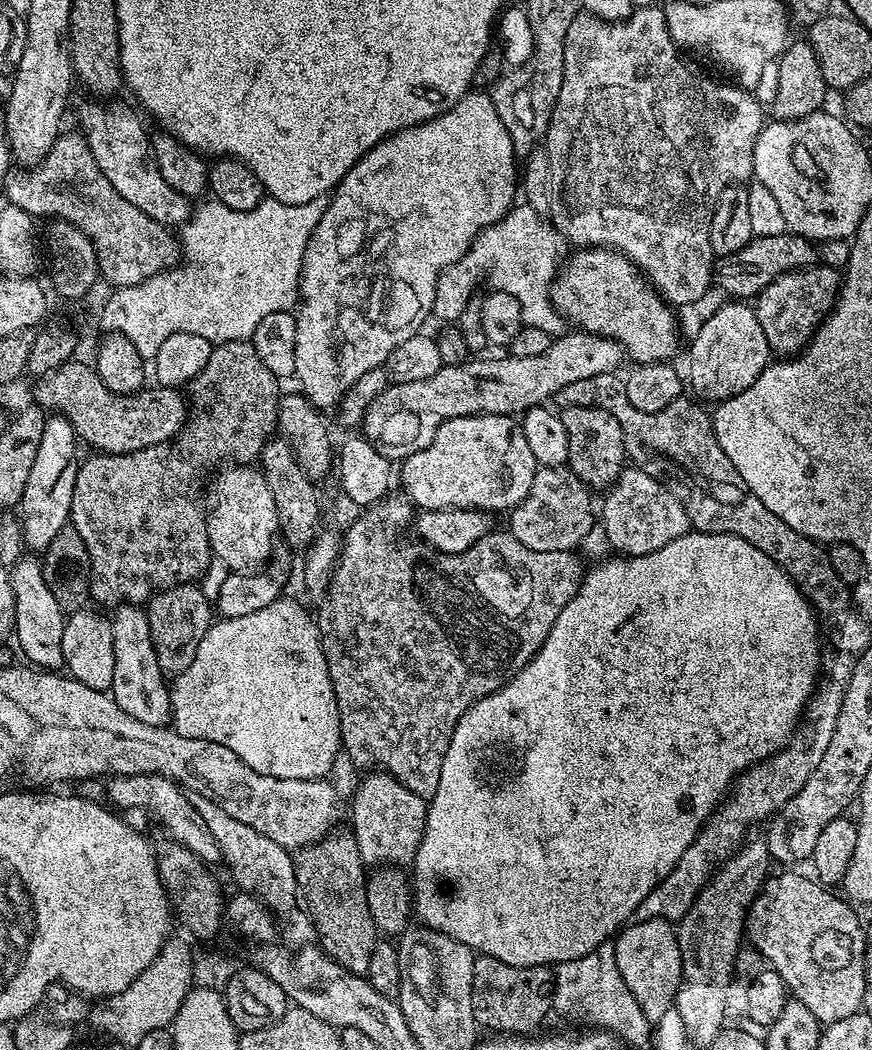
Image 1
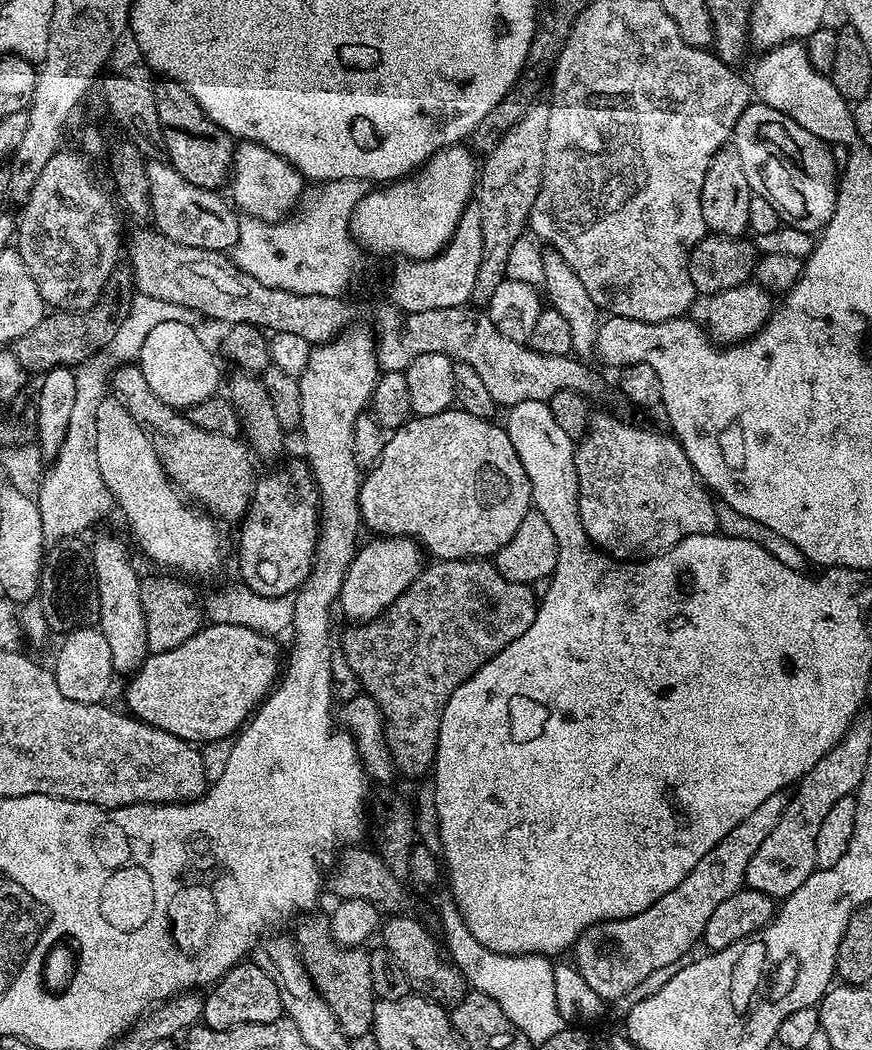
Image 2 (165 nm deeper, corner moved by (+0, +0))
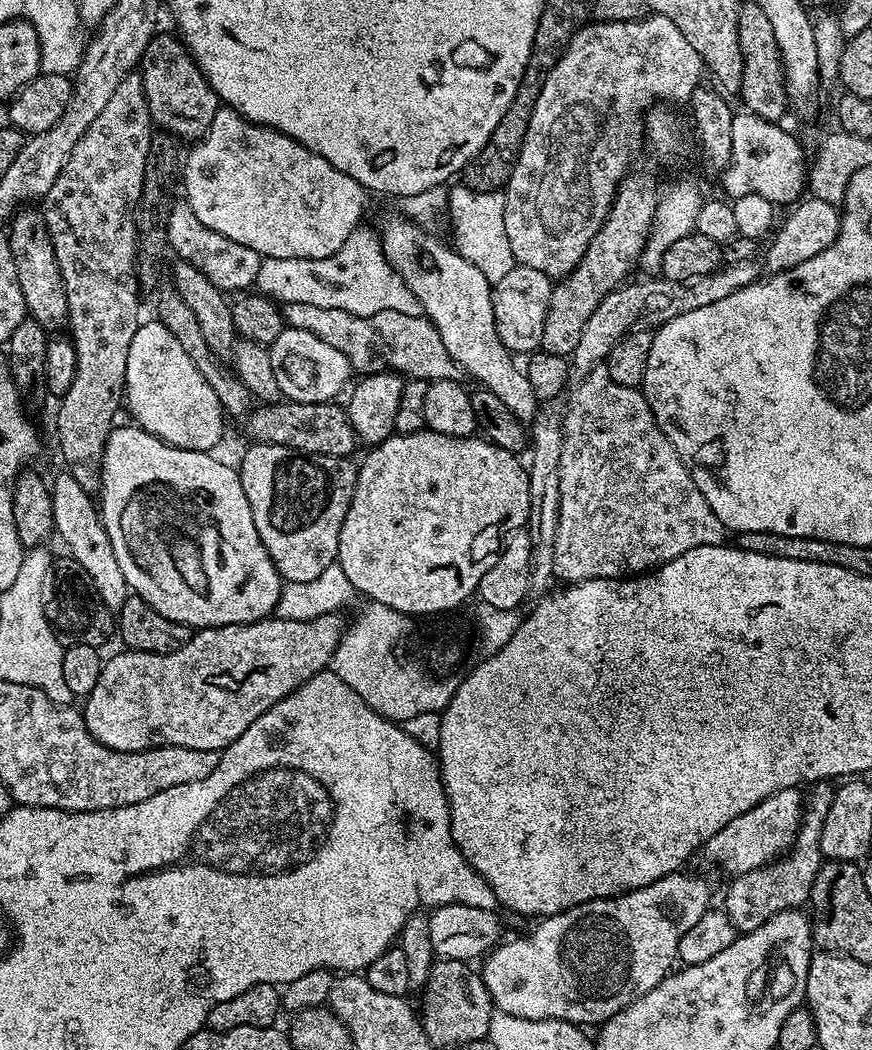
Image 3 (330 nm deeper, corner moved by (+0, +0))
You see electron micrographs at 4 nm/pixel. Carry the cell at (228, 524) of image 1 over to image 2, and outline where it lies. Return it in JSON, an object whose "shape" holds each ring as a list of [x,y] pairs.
{"shape":[[[135,363],[119,365],[110,377],[110,388],[116,400],[126,406],[130,418],[134,418],[148,435],[160,465],[176,485],[176,491],[217,521],[243,521],[257,481],[257,477],[252,476],[253,457],[249,445],[235,436],[214,434],[202,430],[202,426],[194,426],[191,418],[162,402],[162,398],[150,390],[142,370]]]}

